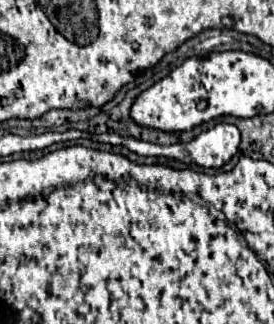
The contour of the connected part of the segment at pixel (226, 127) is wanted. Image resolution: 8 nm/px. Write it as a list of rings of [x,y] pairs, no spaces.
[[[217,124],[213,126],[211,130],[205,130],[201,132],[197,138],[193,138],[191,142],[187,144],[173,144],[173,146],[159,146],[159,144],[151,144],[151,142],[141,142],[141,140],[135,140],[135,138],[123,138],[119,134],[113,134],[113,132],[107,132],[107,134],[97,134],[97,136],[91,136],[93,140],[97,142],[107,142],[111,146],[125,146],[129,148],[131,152],[139,154],[139,156],[165,156],[165,158],[173,158],[173,160],[179,160],[183,164],[199,164],[203,168],[221,168],[225,162],[231,160],[231,156],[237,152],[239,148],[239,130],[237,126],[233,124]]]

